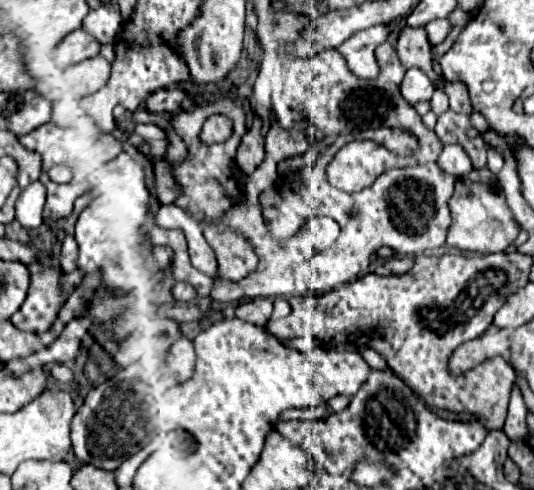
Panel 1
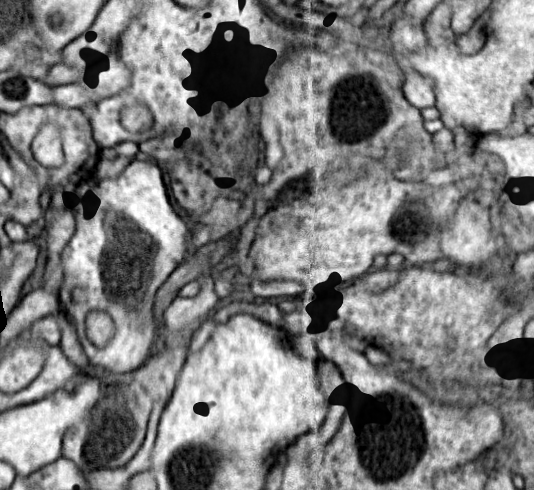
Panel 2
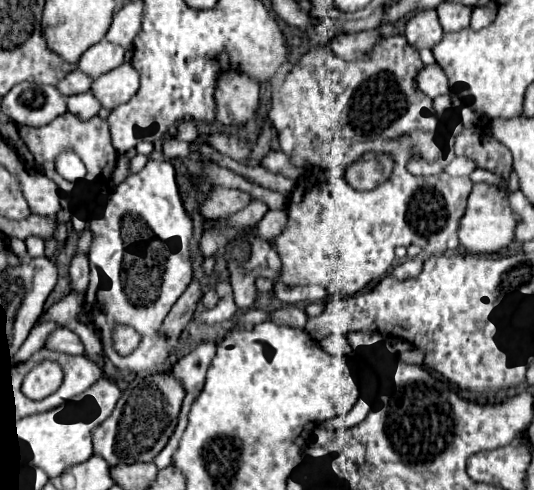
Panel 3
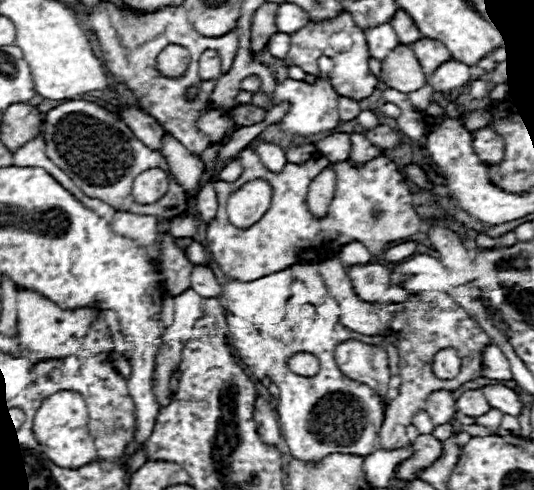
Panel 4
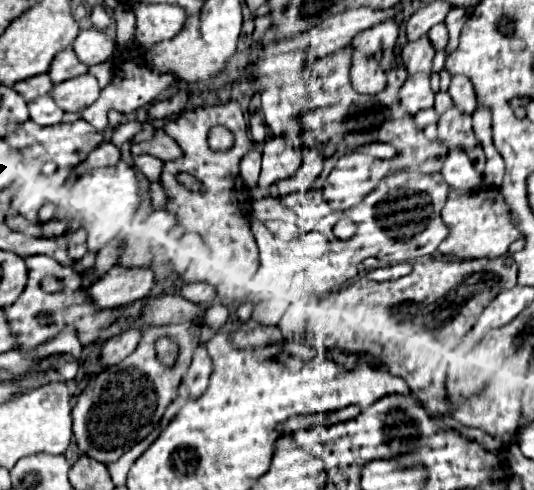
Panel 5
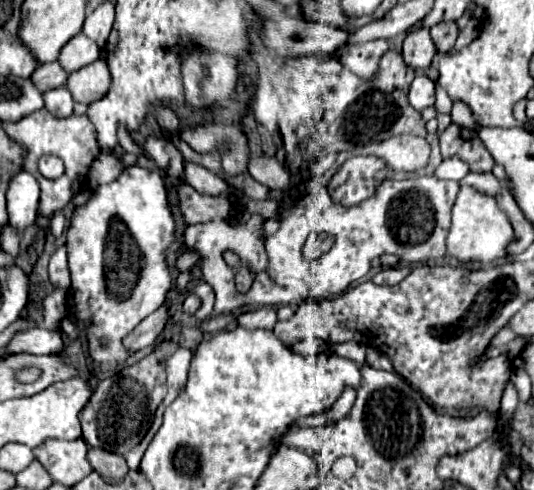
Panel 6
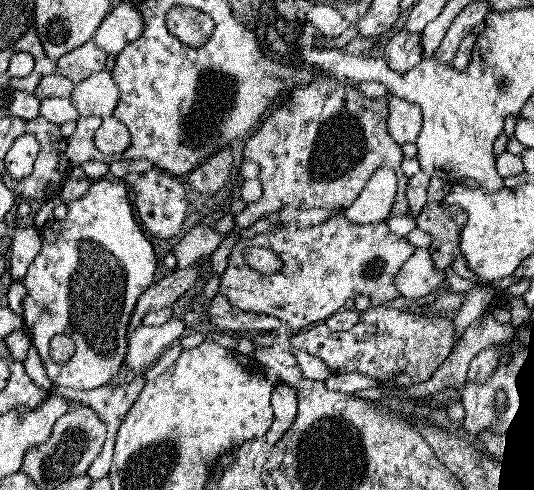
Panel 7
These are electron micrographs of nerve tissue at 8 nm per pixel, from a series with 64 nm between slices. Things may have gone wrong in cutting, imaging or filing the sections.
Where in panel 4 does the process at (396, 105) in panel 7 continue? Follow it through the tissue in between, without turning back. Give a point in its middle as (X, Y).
(439, 406)

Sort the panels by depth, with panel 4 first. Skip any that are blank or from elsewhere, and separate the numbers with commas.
4, 5, 1, 6, 3, 2, 7

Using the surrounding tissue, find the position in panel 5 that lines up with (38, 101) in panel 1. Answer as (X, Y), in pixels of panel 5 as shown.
(20, 98)

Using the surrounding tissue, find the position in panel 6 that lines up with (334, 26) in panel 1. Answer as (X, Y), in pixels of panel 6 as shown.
(348, 38)

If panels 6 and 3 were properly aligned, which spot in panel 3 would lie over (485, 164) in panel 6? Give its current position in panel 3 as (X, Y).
(501, 158)

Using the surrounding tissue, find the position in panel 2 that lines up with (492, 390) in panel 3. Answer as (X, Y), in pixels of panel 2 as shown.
(465, 405)

